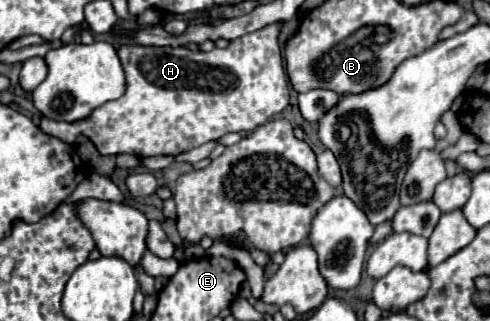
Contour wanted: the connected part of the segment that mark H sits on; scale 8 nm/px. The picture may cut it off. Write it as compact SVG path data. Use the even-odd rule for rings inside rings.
M273 22L265 28L259 28L255 32L249 32L241 38L235 38L231 40L231 44L227 48L213 48L211 52L193 52L189 48L171 48L171 46L163 46L163 48L157 48L157 46L135 46L135 44L127 44L127 46L121 46L117 50L119 58L121 58L121 64L123 64L123 70L125 70L125 80L127 80L127 90L121 98L113 100L113 102L105 102L101 106L97 106L87 118L83 120L77 120L77 122L57 122L57 120L51 120L51 118L43 118L41 120L41 130L45 134L51 134L55 138L61 138L63 142L67 144L73 144L79 136L87 136L101 154L135 154L139 158L149 158L149 156L161 156L161 154L183 154L187 150L193 150L209 140L219 140L223 134L227 132L253 132L257 126L269 122L271 118L275 118L277 114L281 114L285 110L285 106L289 104L289 82L286 71L283 64L283 56L281 52L281 45L279 43L279 33L281 32L281 26L283 22Z

